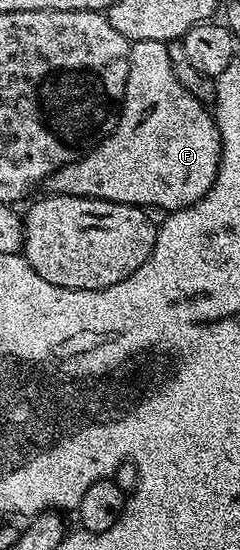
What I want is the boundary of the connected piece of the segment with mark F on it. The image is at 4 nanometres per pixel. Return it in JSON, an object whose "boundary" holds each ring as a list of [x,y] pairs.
{"boundary":[[[135,41],[129,47],[127,87],[115,131],[85,156],[49,176],[47,188],[53,195],[97,197],[101,201],[142,207],[158,205],[164,211],[186,209],[207,195],[211,183],[215,183],[220,158],[221,136],[212,112],[185,90],[183,83],[179,83],[168,44],[164,41]]]}

